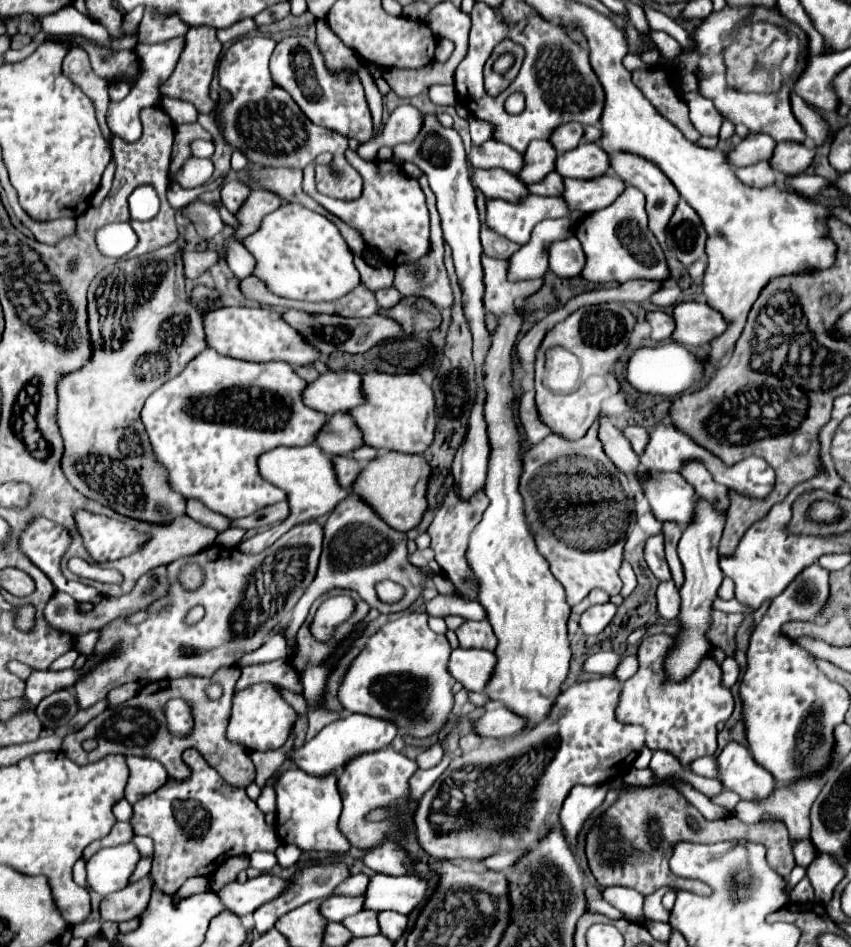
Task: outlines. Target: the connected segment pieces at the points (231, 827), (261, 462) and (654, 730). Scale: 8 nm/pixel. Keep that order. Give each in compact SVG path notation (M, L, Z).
M193 748L185 750L183 758L191 768L189 778L177 782L169 776L159 790L143 796L143 800L133 804L133 816L129 820L135 834L153 838L155 852L151 878L155 886L165 894L173 894L191 876L211 876L215 868L219 868L221 860L225 860L225 852L255 852L259 848L277 848L281 844L279 836L275 836L275 828L265 822L263 812L259 812L257 804L245 794L245 788L225 784L221 776L211 770L203 756Z
M309 444L309 446L277 446L269 452L263 452L257 458L257 466L259 466L259 474L263 480L267 480L269 484L281 488L287 494L287 502L289 502L289 516L279 522L277 526L269 528L267 532L261 532L245 542L239 544L239 548L243 552L261 552L263 548L267 548L267 544L275 542L279 536L283 536L289 528L301 524L301 522L309 522L315 520L323 514L329 514L335 504L339 504L339 500L343 500L347 496L347 490L343 490L337 484L335 478L335 470L333 464L329 460L329 456L325 452L321 452L321 448L317 444Z
M669 634L645 636L637 650L639 670L627 682L623 682L621 700L617 706L617 720L627 724L639 724L647 730L647 748L665 750L679 758L683 766L689 766L701 756L711 756L717 750L717 722L727 720L733 712L735 700L729 688L721 682L721 666L705 656L693 674L685 680L669 680L665 670L665 658L675 648L675 638Z

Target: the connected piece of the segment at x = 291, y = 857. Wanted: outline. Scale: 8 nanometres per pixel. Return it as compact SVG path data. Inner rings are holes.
M281 844L281 846L275 850L277 862L279 862L279 866L283 866L283 868L293 866L293 864L299 860L299 854L301 854L301 850L295 848L293 844Z

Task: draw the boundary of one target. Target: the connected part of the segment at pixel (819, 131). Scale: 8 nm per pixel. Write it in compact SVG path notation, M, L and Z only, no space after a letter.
M791 92L791 110L797 122L803 126L809 142L813 140L817 146L821 146L829 136L829 126L823 122L823 118L811 106L807 106L803 98L799 98L795 92Z

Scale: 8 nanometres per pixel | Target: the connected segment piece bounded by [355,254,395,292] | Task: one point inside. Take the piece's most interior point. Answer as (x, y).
(373, 278)

